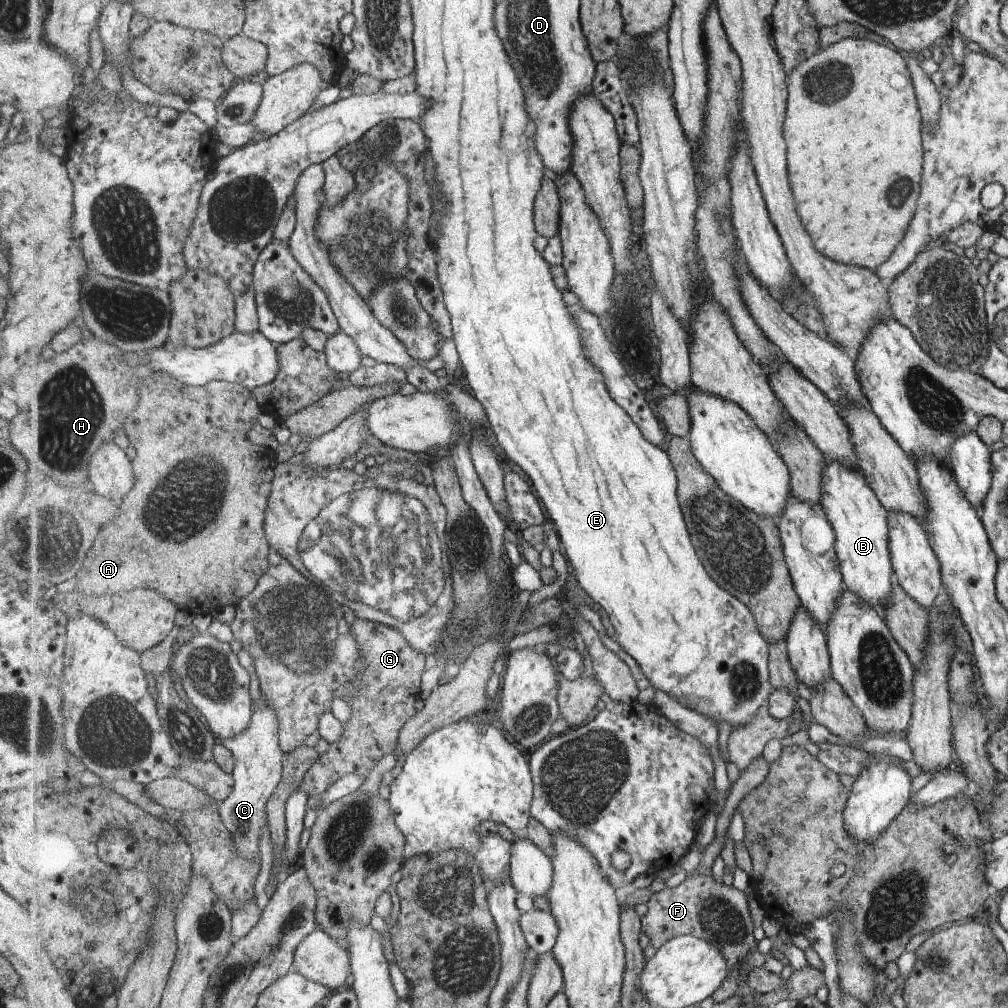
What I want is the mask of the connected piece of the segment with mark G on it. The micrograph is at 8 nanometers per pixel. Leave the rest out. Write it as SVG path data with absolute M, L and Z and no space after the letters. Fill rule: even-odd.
M359 618L353 623L353 632L360 640L366 662L362 689L349 703L352 719L345 726L345 736L304 772L301 788L310 794L329 790L333 783L348 774L369 776L385 756L395 752L401 731L406 730L405 723L417 713L415 702L421 694L421 676L432 663L423 651L409 644L399 629Z

